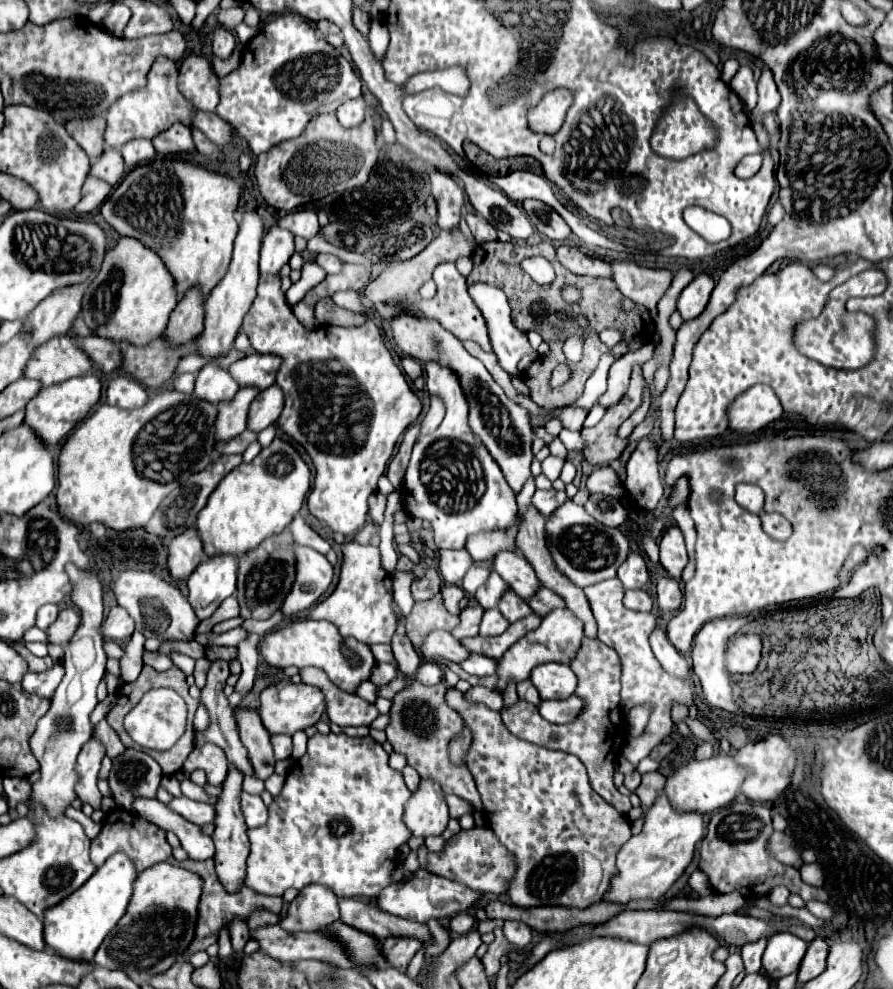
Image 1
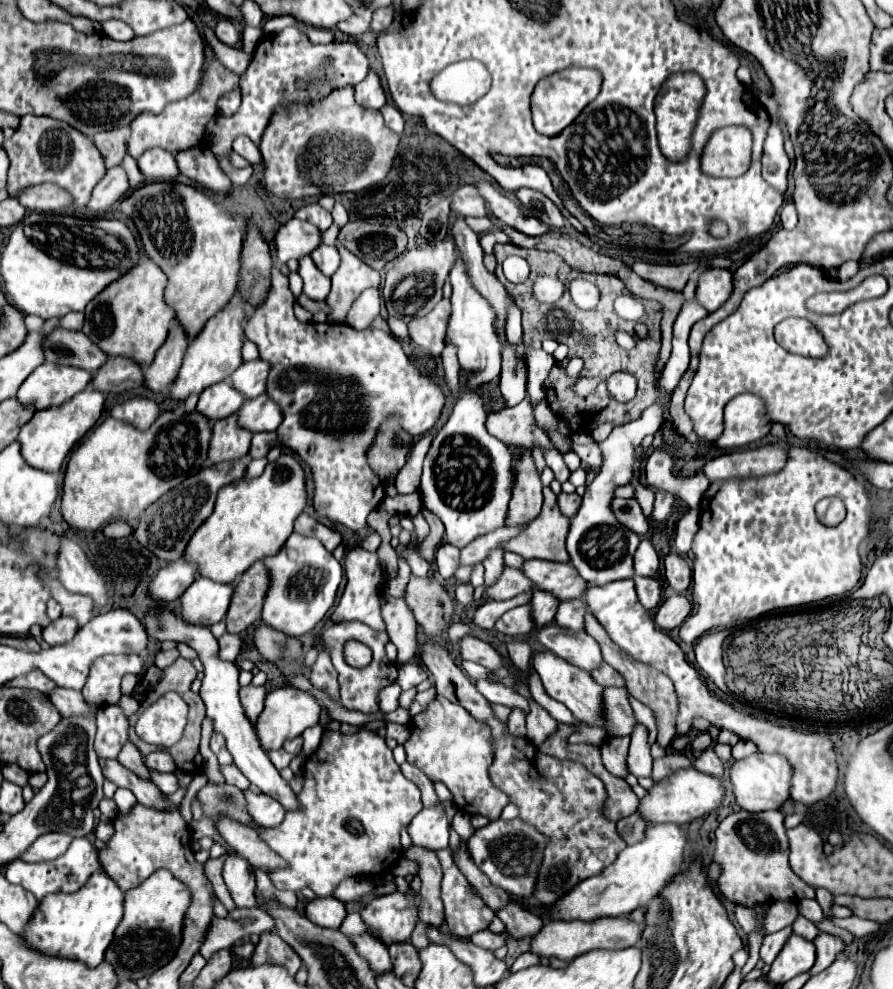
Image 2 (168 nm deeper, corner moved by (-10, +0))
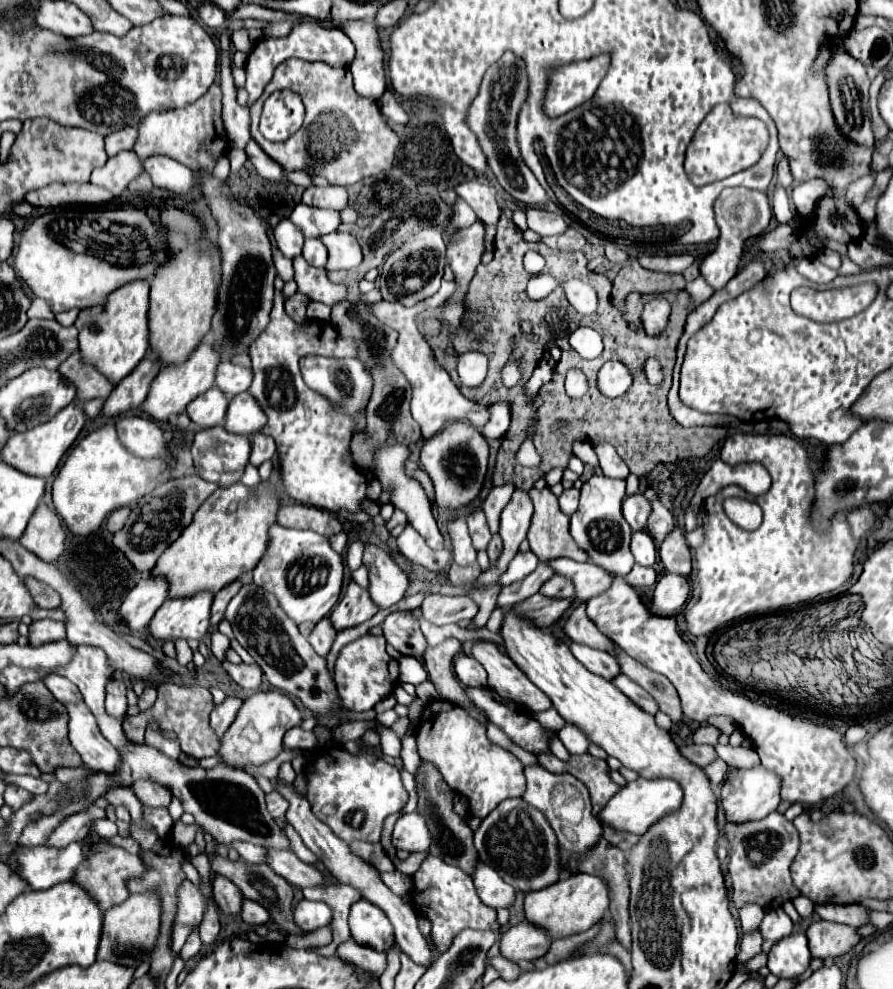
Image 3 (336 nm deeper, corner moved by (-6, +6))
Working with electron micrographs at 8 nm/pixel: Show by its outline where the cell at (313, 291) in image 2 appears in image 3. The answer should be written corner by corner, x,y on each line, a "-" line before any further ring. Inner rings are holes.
288,218
278,222
278,226
274,228
274,238
276,238
276,246
282,250
286,258
294,258
302,254
304,236
300,234
300,230
296,230
296,226
292,226
292,222
288,222

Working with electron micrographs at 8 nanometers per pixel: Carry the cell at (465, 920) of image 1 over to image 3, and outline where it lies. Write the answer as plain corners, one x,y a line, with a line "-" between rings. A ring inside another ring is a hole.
428,856
418,868
418,872
412,876
412,882
414,882
414,890
410,892
410,902
418,914
430,920
432,924
430,942
432,946
436,946
440,954
442,950
448,950
448,946
452,944
452,940
460,930
466,930
466,928
496,930
496,932
500,930
500,924
496,920
496,910
492,910
478,898
472,878
468,878
464,870
452,864
446,864
436,856

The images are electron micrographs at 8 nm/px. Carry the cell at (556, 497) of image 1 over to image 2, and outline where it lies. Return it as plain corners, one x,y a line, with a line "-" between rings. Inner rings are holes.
564,492
558,494
560,512
562,512
564,516
568,516
568,518
572,518
572,516
576,514
576,510
580,508
580,502
582,502
582,498
580,498
576,492
574,492
574,494
564,494

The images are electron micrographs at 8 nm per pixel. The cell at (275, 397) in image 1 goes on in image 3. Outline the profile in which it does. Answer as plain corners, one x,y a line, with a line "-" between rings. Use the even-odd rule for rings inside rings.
248,392
238,394
230,400
224,430
232,434
250,436
252,432
258,432
264,424
266,424
266,414

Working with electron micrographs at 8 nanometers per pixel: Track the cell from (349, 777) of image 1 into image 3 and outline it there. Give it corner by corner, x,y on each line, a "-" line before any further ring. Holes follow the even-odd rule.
330,748
324,752
326,754
322,756
328,756
328,768
324,764
324,758
316,758
308,766
308,802
312,806
312,812
348,844
352,840
364,840
372,844
380,842
384,818
400,812
408,802
408,792
402,786
400,772
392,764
376,758
378,748
370,748
360,756
354,756
342,748
-
326,806
332,808
328,816

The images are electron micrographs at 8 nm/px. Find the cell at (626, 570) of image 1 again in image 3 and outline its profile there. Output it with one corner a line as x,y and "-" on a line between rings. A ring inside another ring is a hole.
646,530
632,534
632,554
640,566
656,564
656,544

